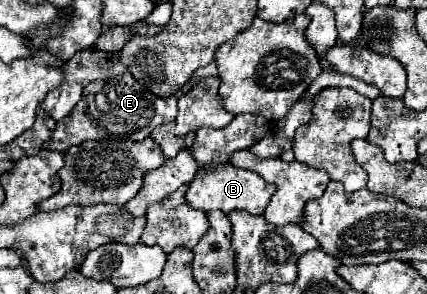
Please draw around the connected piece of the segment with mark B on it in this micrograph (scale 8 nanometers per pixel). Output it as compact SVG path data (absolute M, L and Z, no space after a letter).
M222 164L214 172L198 172L198 176L190 182L190 188L186 192L186 200L192 208L200 208L204 212L222 210L224 214L232 210L246 210L250 214L264 214L272 194L276 192L276 184L266 182L260 174L244 168L236 168L232 164Z

